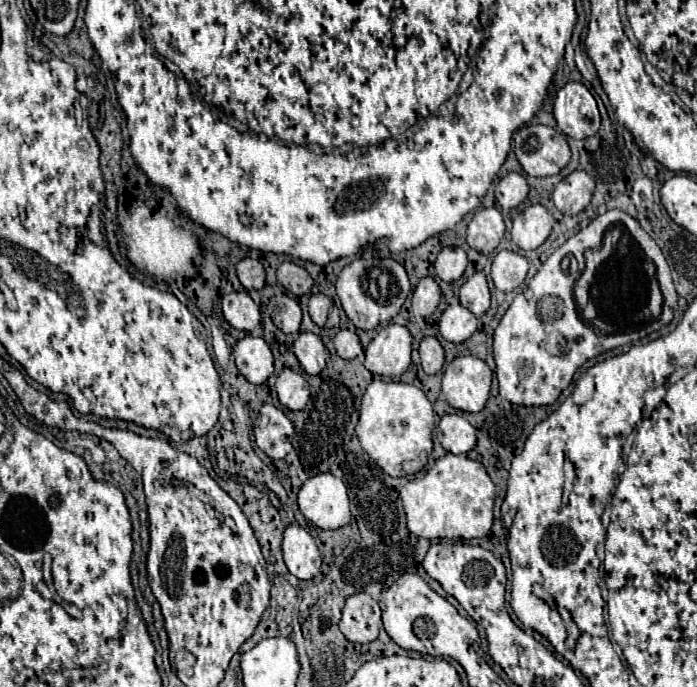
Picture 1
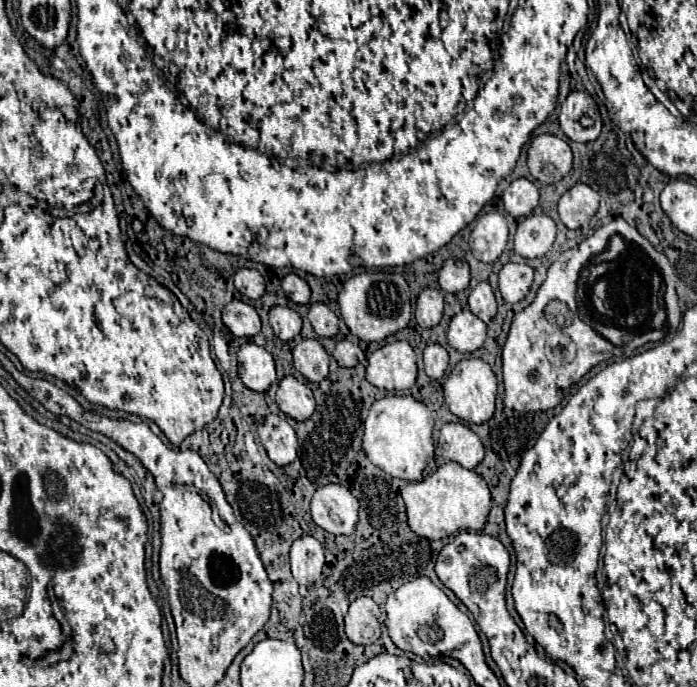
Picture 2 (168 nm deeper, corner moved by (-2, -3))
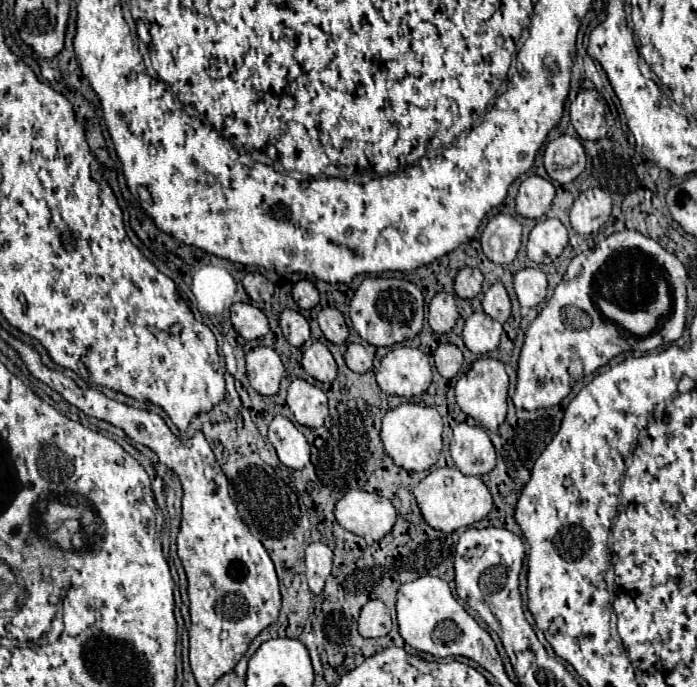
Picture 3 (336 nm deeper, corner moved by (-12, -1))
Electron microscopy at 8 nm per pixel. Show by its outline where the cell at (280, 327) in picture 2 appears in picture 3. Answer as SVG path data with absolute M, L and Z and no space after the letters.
M284 309L280 313L280 327L282 327L282 333L288 339L288 343L294 347L300 347L310 339L308 321L300 311Z

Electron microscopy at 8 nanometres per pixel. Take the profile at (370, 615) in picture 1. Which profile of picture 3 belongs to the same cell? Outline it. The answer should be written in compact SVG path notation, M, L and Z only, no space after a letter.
M374 599L362 607L360 619L358 619L358 633L362 637L372 637L372 639L384 637L388 635L390 627L392 627L392 619L382 601Z

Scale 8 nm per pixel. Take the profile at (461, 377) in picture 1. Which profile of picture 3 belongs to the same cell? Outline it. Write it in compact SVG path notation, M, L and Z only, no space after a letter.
M492 357L476 359L472 363L472 367L466 373L462 373L456 381L458 407L490 431L494 431L498 425L502 425L502 421L506 417L506 399L508 399L508 375L504 371L504 365L498 359L492 359Z

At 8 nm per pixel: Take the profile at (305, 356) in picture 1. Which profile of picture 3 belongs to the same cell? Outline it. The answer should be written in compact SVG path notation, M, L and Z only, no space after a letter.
M314 341L310 347L304 349L302 367L320 383L330 383L336 379L336 361L328 347L320 341Z

